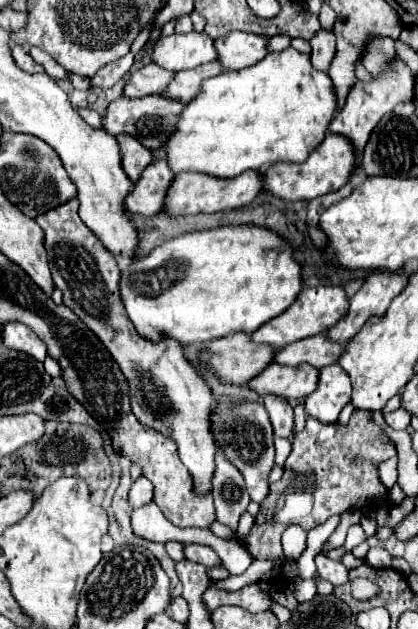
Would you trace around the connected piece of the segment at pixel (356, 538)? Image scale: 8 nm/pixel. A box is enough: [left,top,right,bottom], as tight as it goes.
[343,524,367,552]

